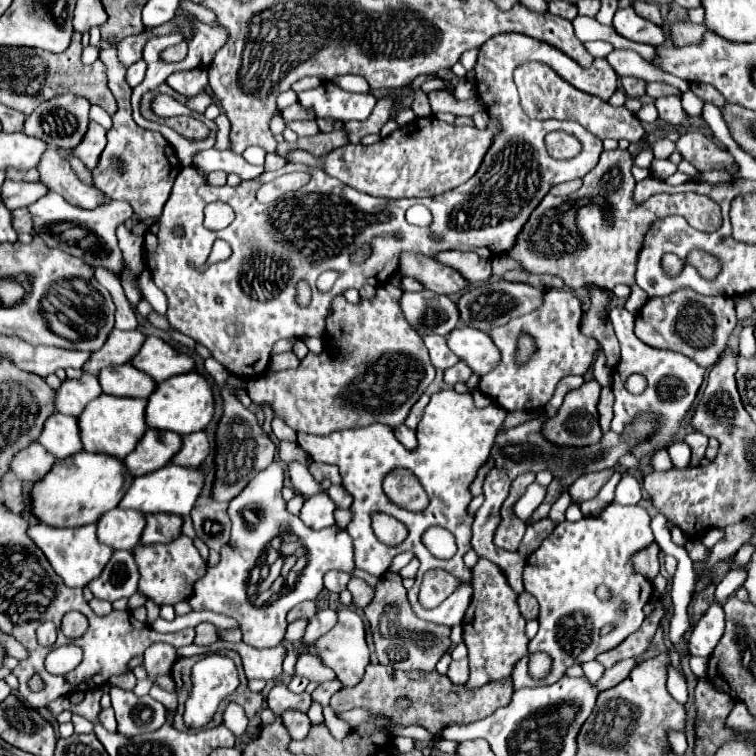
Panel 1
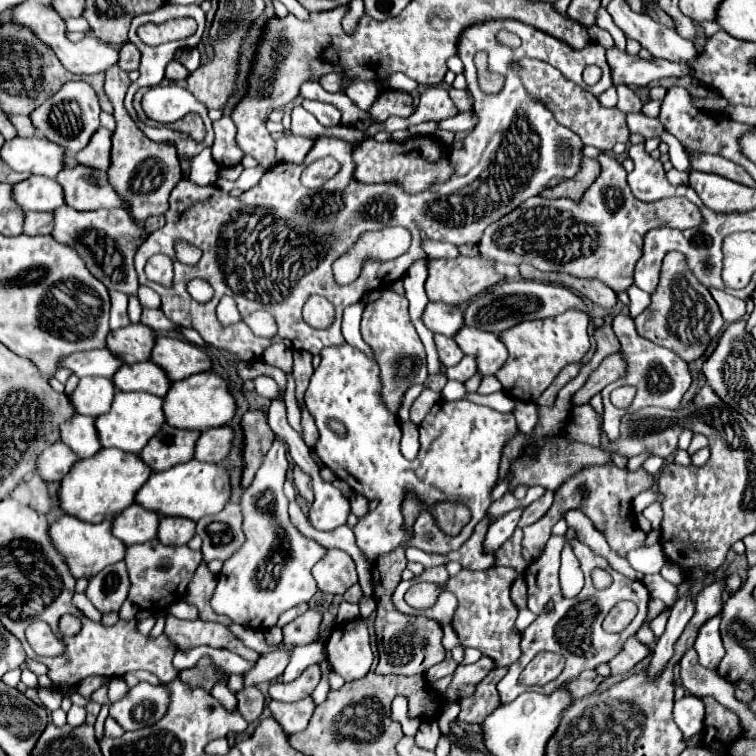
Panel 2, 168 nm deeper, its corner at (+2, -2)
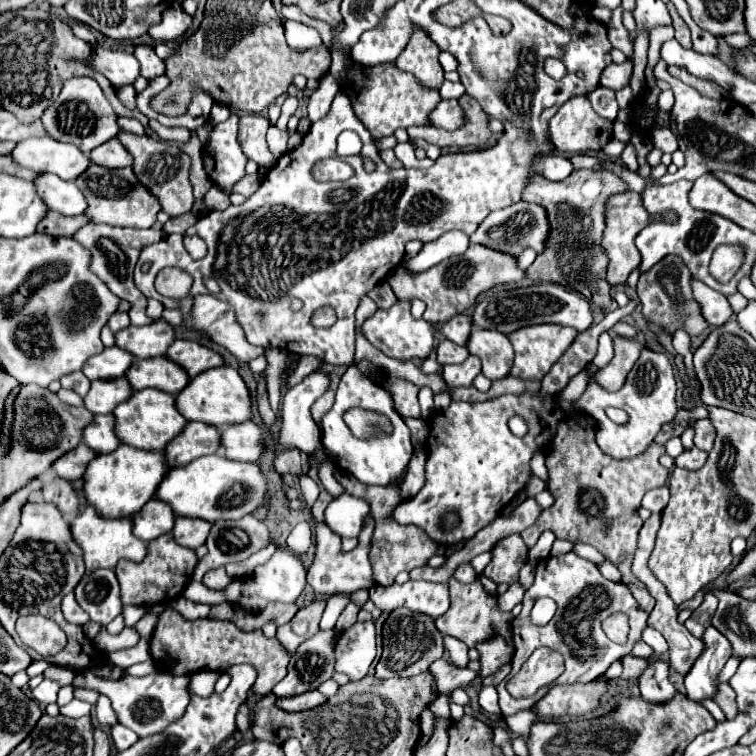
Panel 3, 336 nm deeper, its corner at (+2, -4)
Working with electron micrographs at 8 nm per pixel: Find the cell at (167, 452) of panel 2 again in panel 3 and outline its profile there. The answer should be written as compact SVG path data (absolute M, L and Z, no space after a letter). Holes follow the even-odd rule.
M189 423L179 437L175 437L171 443L167 443L167 463L171 467L175 465L187 465L203 455L211 455L219 449L219 429L207 423Z

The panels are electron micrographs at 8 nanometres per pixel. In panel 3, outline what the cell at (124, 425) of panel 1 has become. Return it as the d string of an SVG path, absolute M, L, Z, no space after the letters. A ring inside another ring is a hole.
M141 389L133 397L115 407L117 435L123 443L137 449L165 449L165 445L175 439L187 425L187 419L175 407L175 395L163 393L159 389Z

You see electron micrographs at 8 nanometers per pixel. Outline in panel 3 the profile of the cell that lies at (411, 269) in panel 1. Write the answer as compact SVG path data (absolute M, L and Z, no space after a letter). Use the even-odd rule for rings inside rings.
M469 243L469 249L463 255L453 255L421 273L410 273L402 265L398 266L386 277L387 283L398 300L421 299L427 305L423 319L429 323L449 321L453 315L459 315L469 307L473 307L475 299L483 291L501 283L521 281L525 277L525 271L519 269L517 265L517 257L511 257L507 253L497 253L495 249L487 249L485 245L475 245L475 243Z

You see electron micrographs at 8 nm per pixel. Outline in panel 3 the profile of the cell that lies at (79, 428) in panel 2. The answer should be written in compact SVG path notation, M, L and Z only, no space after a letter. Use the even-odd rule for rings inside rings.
M97 415L83 431L85 443L95 449L97 453L111 453L115 451L121 441L115 437L115 415Z

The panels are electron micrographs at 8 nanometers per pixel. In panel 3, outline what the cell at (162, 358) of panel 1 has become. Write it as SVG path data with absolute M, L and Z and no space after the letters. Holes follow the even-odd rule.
M177 339L169 347L167 357L173 359L175 363L179 363L181 367L185 367L191 379L195 375L203 373L205 369L213 369L213 367L223 365L223 357L217 351L205 347L197 341L185 341L185 339Z

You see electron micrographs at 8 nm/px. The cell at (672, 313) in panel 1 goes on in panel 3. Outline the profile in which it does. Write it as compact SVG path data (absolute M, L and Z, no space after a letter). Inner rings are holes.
M675 255L663 257L663 261L655 263L651 267L651 271L641 273L639 283L637 283L637 295L639 295L639 301L643 303L645 319L655 325L665 327L671 333L677 327L683 327L691 337L701 335L709 325L705 323L705 319L699 313L699 305L693 301L689 281L691 281L691 273L689 273L687 265Z

